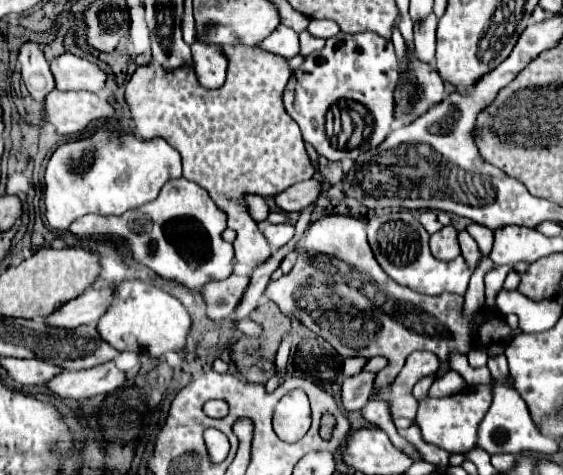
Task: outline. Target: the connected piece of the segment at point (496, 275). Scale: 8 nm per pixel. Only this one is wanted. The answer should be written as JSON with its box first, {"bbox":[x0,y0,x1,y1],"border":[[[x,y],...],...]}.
{"bbox":[485,265,509,309],"border":[[[500,265],[491,270],[489,274],[485,275],[485,304],[486,309],[493,309],[495,307],[495,296],[497,295],[497,290],[503,288],[503,283],[505,281],[505,276],[509,272],[509,266]]]}

